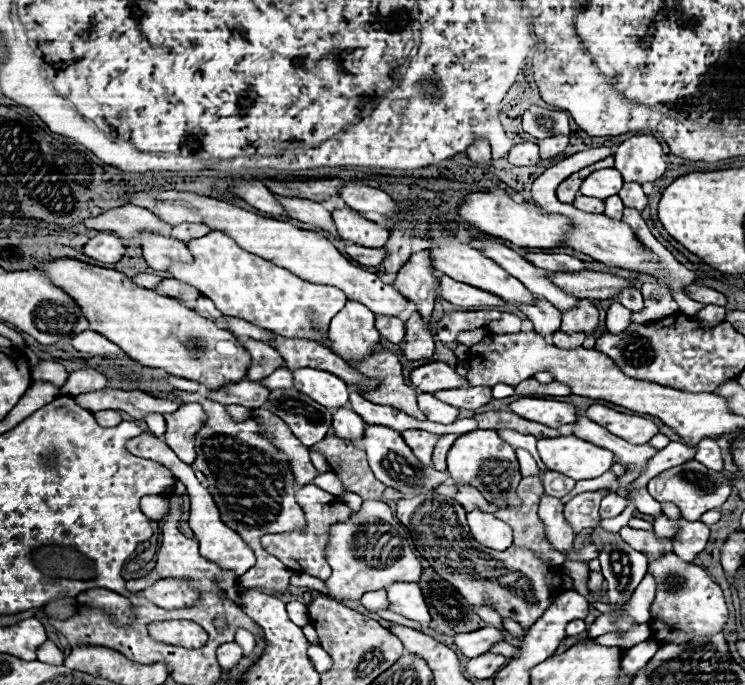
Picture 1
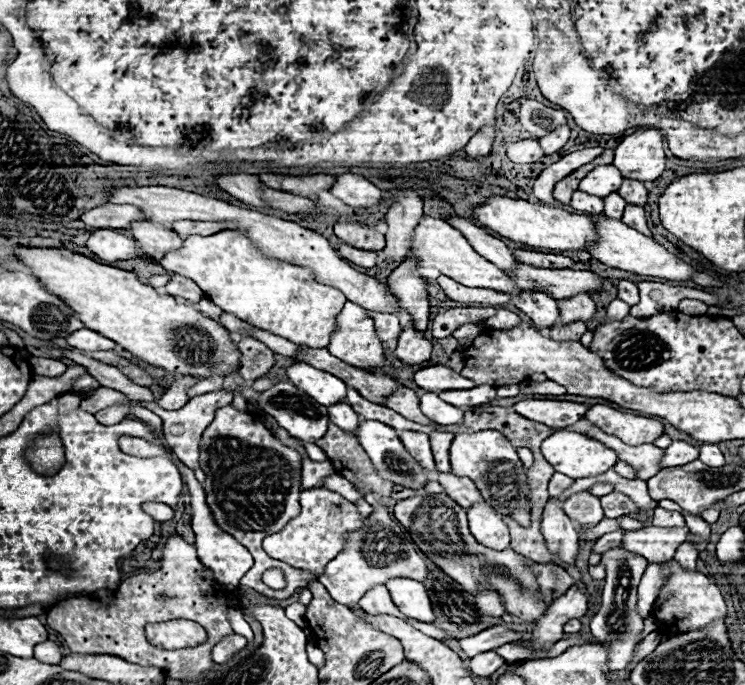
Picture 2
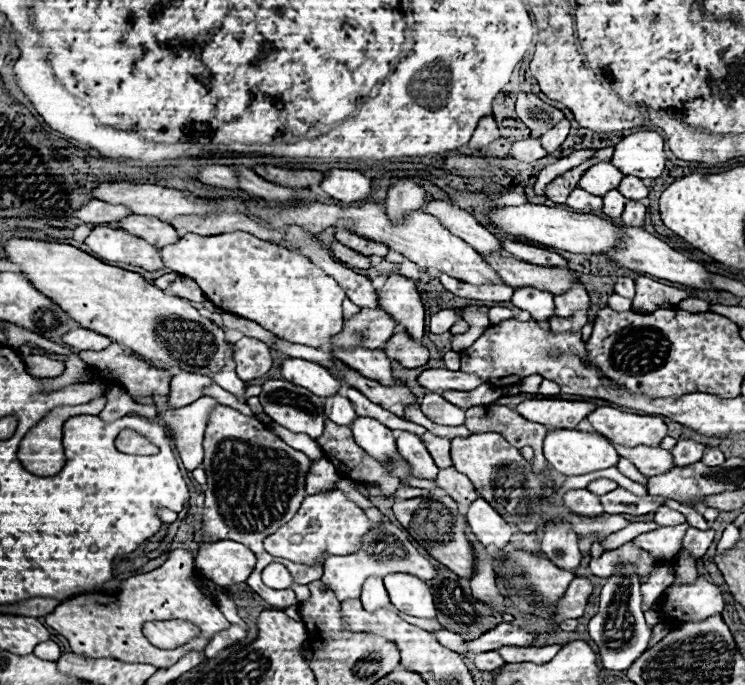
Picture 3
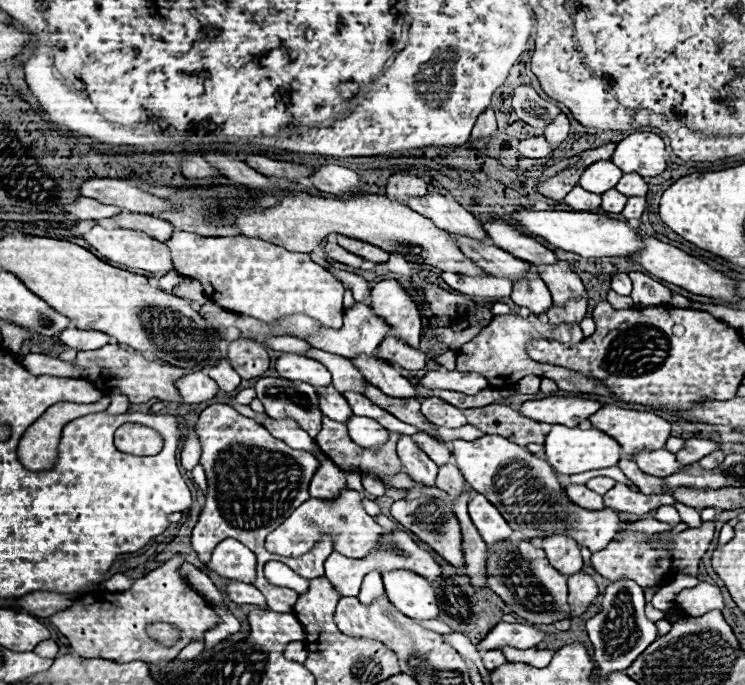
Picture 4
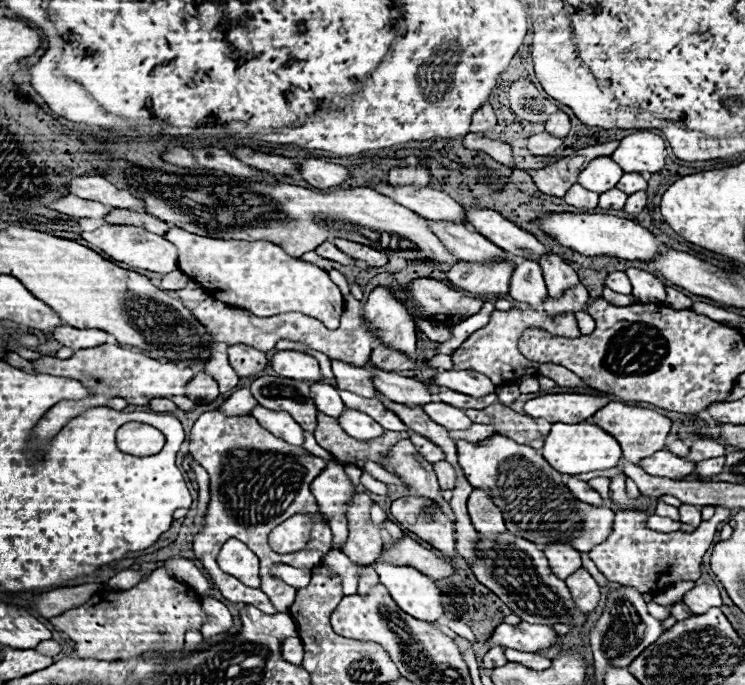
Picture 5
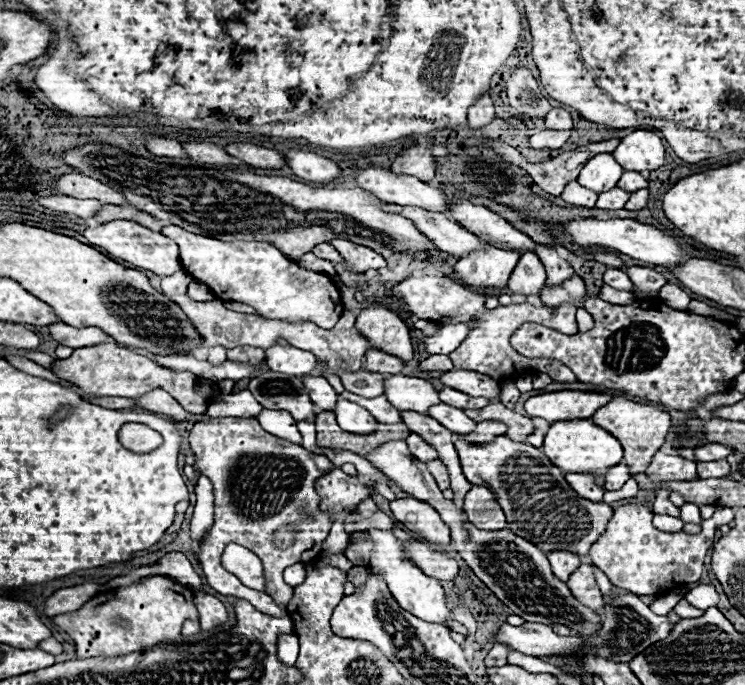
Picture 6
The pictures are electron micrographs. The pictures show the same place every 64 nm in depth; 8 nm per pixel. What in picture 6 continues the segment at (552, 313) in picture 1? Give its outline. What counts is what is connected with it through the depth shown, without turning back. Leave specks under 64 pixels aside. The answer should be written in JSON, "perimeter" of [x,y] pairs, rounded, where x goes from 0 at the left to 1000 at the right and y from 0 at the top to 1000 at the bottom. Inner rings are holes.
{"perimeter":[[[703,368],[690,397],[685,400],[682,420],[687,426],[711,432],[711,429],[722,429],[730,420],[730,412],[733,412],[730,385],[725,382],[725,377],[717,368]]]}

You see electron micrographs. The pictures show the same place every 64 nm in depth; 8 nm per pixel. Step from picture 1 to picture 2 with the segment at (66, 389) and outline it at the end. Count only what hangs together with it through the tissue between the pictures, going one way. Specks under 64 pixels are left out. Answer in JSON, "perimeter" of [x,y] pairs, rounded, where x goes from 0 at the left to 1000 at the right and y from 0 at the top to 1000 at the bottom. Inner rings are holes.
{"perimeter":[[[115,545],[99,558],[94,566],[94,571],[115,574],[132,568],[133,565],[133,558],[121,549],[121,546]]]}

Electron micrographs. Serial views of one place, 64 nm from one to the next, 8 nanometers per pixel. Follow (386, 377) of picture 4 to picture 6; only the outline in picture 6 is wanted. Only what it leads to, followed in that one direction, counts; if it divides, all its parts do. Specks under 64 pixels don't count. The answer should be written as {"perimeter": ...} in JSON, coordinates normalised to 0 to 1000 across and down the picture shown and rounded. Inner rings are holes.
{"perimeter":[[[529,546],[515,555],[515,575],[521,587],[537,601],[553,599],[561,604],[574,604],[574,596],[591,590],[588,572],[574,555]]]}

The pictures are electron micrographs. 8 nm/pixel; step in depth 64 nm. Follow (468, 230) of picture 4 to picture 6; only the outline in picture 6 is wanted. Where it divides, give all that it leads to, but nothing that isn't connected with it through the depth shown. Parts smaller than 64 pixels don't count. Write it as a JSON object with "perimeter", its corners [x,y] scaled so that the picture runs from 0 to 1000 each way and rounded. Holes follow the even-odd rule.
{"perimeter":[[[494,242],[478,254],[478,269],[499,286],[507,286],[513,295],[564,301],[577,309],[601,312],[601,289],[593,277],[580,274],[556,257],[529,254],[523,245]]]}

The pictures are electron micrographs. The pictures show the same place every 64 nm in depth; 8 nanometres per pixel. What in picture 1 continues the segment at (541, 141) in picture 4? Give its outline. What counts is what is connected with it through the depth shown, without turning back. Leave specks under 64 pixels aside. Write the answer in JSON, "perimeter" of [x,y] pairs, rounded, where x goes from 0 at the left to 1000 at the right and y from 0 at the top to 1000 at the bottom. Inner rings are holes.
{"perimeter":[[[698,207],[685,216],[682,234],[690,242],[717,242],[725,236],[725,219],[717,207]]]}

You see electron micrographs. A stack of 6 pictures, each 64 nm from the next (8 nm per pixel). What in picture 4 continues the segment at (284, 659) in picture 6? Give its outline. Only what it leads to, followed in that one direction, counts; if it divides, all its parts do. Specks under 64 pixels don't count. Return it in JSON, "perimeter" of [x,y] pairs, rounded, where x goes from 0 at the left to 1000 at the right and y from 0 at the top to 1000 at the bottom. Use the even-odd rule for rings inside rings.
{"perimeter":[[[389,937],[387,943],[384,943],[384,949],[381,949],[381,955],[384,955],[384,961],[387,964],[392,964],[392,966],[408,966],[411,964],[411,943],[408,943],[408,937]]]}

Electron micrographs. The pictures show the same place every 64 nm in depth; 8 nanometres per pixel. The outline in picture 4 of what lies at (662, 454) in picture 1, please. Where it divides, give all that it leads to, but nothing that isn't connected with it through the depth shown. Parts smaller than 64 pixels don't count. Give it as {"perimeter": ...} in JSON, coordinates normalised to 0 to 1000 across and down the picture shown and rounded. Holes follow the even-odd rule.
{"perimeter":[[[926,639],[926,642],[921,642],[918,654],[907,666],[910,666],[910,672],[915,672],[915,677],[926,680],[926,677],[932,677],[932,674],[942,672],[945,666],[953,666],[964,657],[966,657],[964,645],[956,645],[948,639]]]}

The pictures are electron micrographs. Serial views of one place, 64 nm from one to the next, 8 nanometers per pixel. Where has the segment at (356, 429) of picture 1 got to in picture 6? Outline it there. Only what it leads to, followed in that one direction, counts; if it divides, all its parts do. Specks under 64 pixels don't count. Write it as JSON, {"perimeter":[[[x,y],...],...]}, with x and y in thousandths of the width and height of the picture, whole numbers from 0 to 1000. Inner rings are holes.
{"perimeter":[[[405,549],[405,555],[408,555],[408,564],[411,564],[411,569],[413,569],[416,584],[419,584],[424,593],[430,593],[432,599],[446,601],[448,593],[451,593],[454,578],[451,578],[451,572],[446,569],[446,564],[440,561],[440,555],[432,552],[432,549]]]}

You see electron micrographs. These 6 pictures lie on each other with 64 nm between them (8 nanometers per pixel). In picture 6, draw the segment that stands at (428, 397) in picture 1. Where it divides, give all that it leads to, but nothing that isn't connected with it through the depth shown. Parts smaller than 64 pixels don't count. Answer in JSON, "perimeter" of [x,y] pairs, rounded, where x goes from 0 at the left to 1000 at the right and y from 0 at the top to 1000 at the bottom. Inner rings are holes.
{"perimeter":[[[585,590],[583,596],[574,599],[574,604],[588,613],[596,625],[601,625],[607,634],[631,634],[639,625],[639,616],[631,613],[623,599],[607,596],[601,590]]]}

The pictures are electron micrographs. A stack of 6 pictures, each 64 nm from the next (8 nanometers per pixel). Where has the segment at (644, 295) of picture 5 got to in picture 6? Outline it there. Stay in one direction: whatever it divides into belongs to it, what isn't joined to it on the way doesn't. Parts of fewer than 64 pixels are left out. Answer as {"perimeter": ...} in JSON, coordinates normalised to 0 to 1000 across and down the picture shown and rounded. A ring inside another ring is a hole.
{"perimeter":[[[848,388],[848,391],[843,391],[840,397],[843,397],[846,409],[848,409],[862,426],[872,426],[872,423],[883,426],[883,423],[894,415],[894,406],[891,406],[886,397],[872,394],[872,391],[864,391],[864,388]]]}

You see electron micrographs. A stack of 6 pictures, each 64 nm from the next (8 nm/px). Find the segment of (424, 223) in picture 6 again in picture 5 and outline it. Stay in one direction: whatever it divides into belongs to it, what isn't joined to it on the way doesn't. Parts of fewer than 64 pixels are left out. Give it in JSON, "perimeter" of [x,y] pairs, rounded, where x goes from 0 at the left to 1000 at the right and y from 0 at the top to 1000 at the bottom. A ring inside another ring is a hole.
{"perimeter":[[[572,321],[577,336],[591,347],[591,353],[609,371],[615,380],[636,380],[636,382],[652,382],[652,380],[666,380],[666,377],[690,377],[687,371],[679,371],[668,359],[658,356],[650,345],[642,339],[628,336],[620,327],[609,324],[585,324],[585,321]]]}

